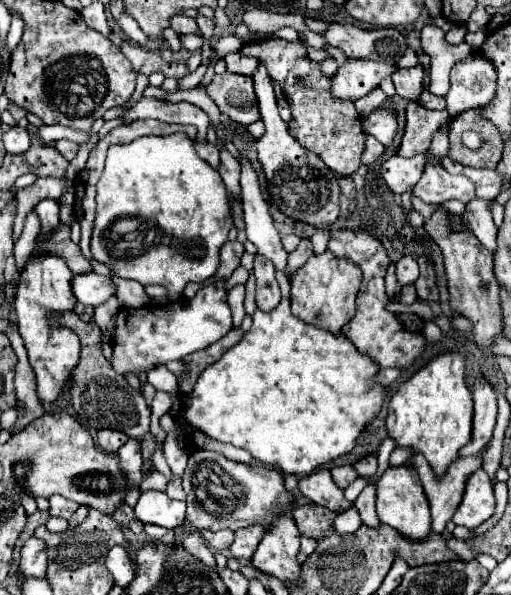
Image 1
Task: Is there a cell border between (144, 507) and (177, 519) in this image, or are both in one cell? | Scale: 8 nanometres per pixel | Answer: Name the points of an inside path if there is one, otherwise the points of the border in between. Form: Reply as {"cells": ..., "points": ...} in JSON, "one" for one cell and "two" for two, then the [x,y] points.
{"cells":"one","points":[[161,507]]}

